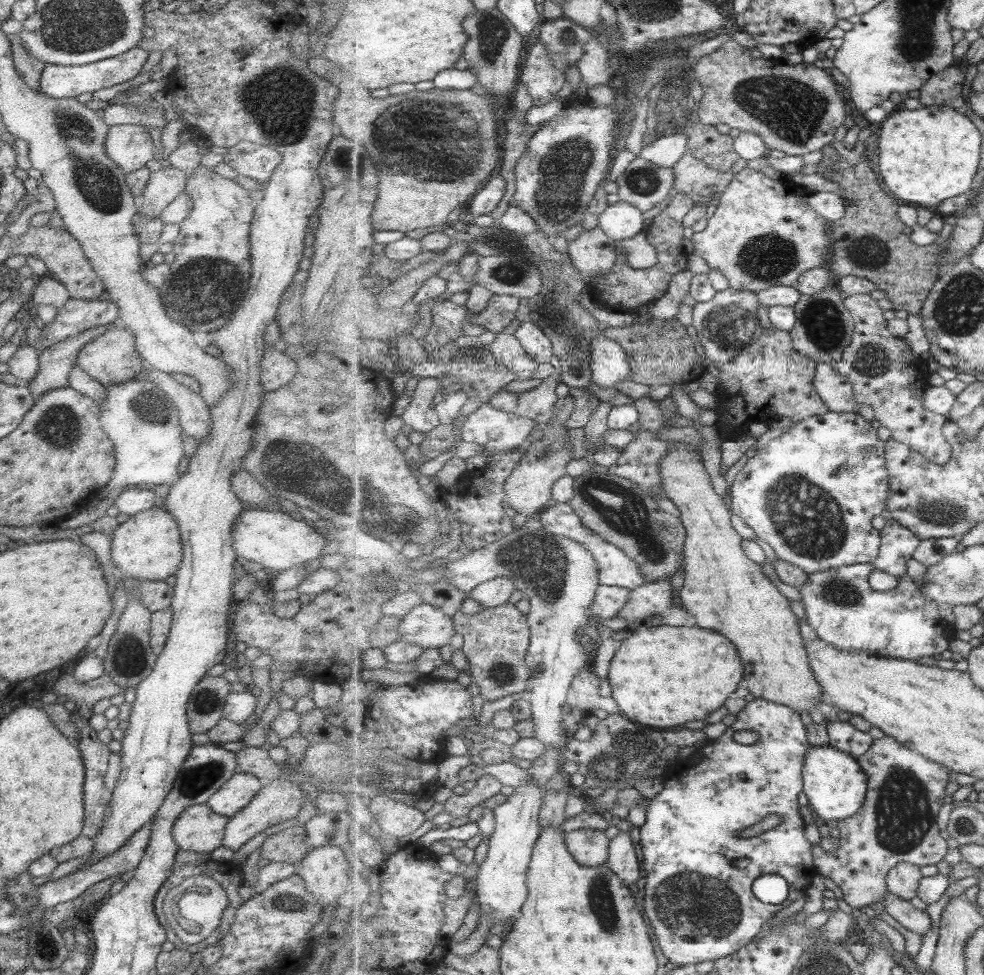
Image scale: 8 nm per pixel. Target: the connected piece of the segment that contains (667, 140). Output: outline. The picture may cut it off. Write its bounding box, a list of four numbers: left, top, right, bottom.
[641,131,690,168]

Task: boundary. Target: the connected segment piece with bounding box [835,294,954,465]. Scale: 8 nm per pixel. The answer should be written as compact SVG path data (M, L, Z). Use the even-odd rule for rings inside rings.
M870 294L846 296L846 304L854 315L857 329L844 359L835 367L852 381L858 404L872 406L877 420L892 430L894 439L911 445L936 464L948 464L954 453L952 443L944 432L949 417L930 411L924 405L924 394L930 388L933 373L928 362L915 354L905 337L894 336L890 332L878 299Z

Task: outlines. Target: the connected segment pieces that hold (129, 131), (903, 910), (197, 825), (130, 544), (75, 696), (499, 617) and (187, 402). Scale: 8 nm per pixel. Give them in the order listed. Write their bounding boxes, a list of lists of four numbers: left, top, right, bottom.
[[106,124,156,173],[884,891,932,936],[173,803,229,852],[111,506,183,581],[54,673,127,719],[454,602,533,701],[146,366,212,443]]

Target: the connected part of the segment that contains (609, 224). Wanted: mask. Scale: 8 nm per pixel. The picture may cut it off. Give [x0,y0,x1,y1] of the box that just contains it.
[600,199,646,242]

